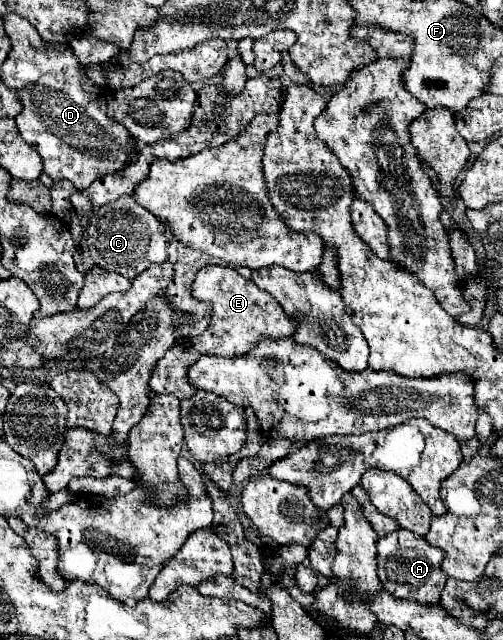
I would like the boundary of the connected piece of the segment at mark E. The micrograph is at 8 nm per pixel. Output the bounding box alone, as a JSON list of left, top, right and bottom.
[149,266,297,400]

